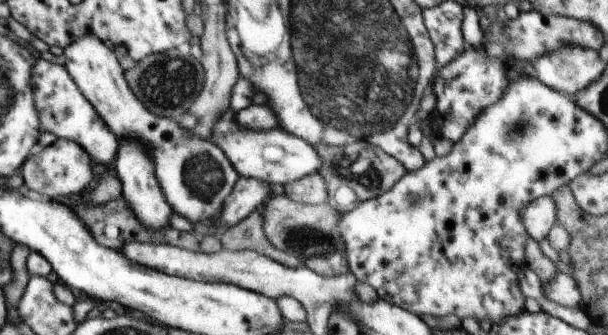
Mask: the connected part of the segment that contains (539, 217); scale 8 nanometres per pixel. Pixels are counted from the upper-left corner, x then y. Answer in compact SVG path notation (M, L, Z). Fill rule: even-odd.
M549 196L537 197L523 208L521 220L528 236L539 242L556 222L556 205Z

